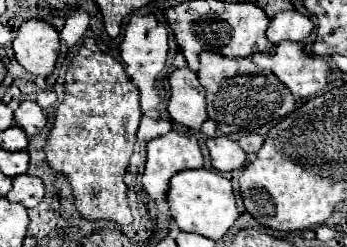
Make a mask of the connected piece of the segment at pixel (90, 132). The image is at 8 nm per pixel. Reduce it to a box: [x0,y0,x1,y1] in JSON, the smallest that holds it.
[43,38,141,228]

